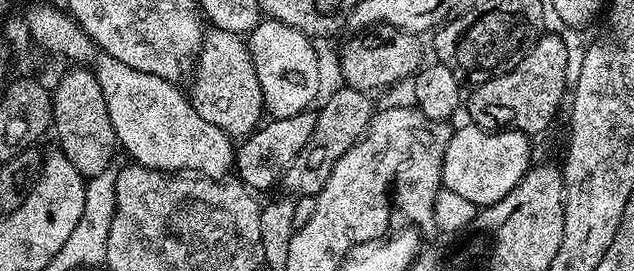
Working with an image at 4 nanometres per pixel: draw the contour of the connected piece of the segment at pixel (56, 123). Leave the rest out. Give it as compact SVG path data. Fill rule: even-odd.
M86 67L70 69L52 91L53 130L60 141L59 150L74 163L81 176L91 179L109 170L108 163L117 152L118 142L97 77Z

